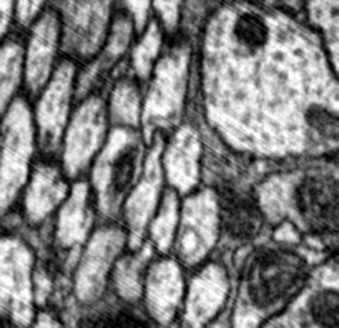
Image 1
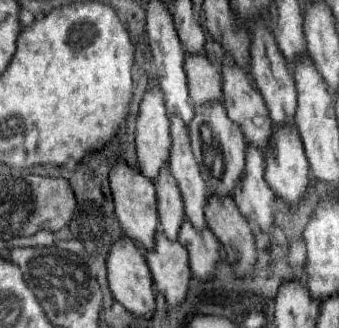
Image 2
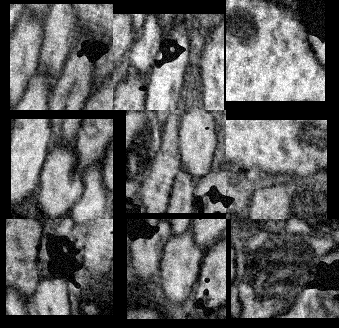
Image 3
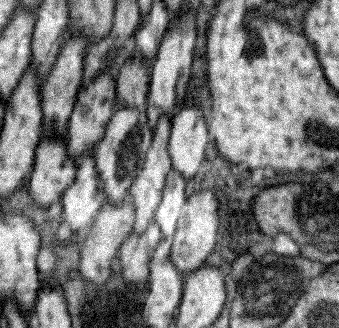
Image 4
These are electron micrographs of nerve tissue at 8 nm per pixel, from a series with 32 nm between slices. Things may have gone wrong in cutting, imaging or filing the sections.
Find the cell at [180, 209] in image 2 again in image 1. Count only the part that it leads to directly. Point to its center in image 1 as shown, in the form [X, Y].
[161, 232]

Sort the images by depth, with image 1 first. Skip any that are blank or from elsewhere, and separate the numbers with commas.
1, 4, 3, 2

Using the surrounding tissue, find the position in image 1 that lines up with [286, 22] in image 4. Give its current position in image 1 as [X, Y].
[290, 11]

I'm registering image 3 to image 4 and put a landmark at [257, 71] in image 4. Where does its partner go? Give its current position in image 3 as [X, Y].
[247, 51]

